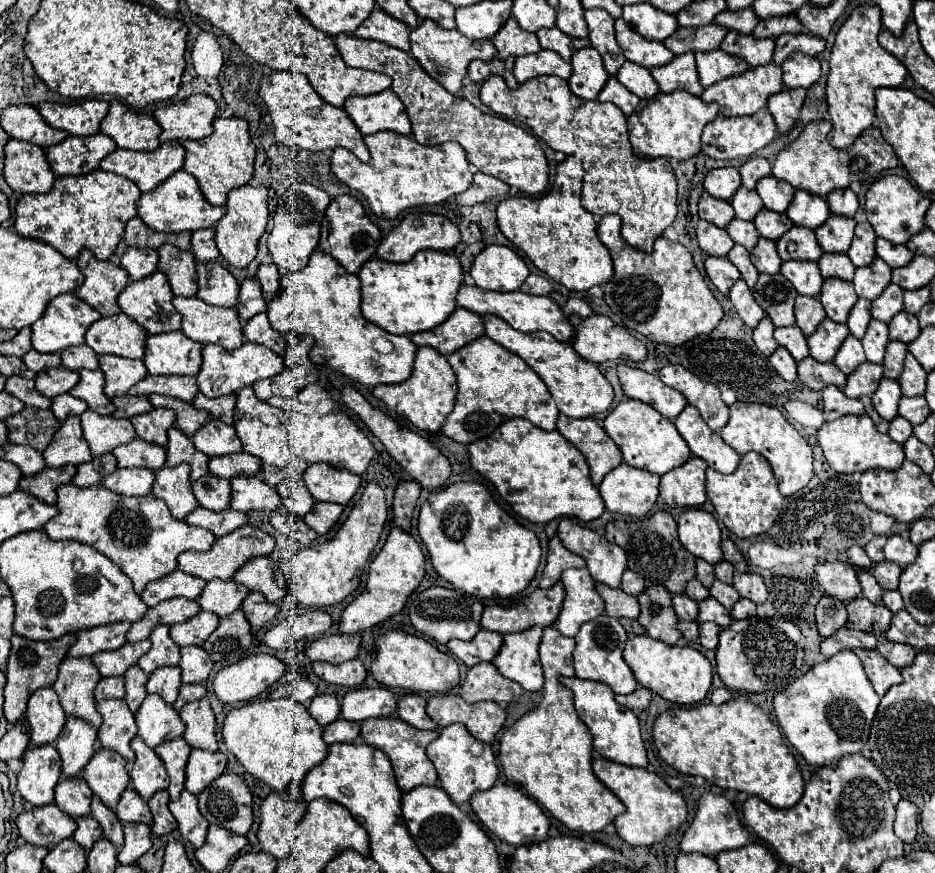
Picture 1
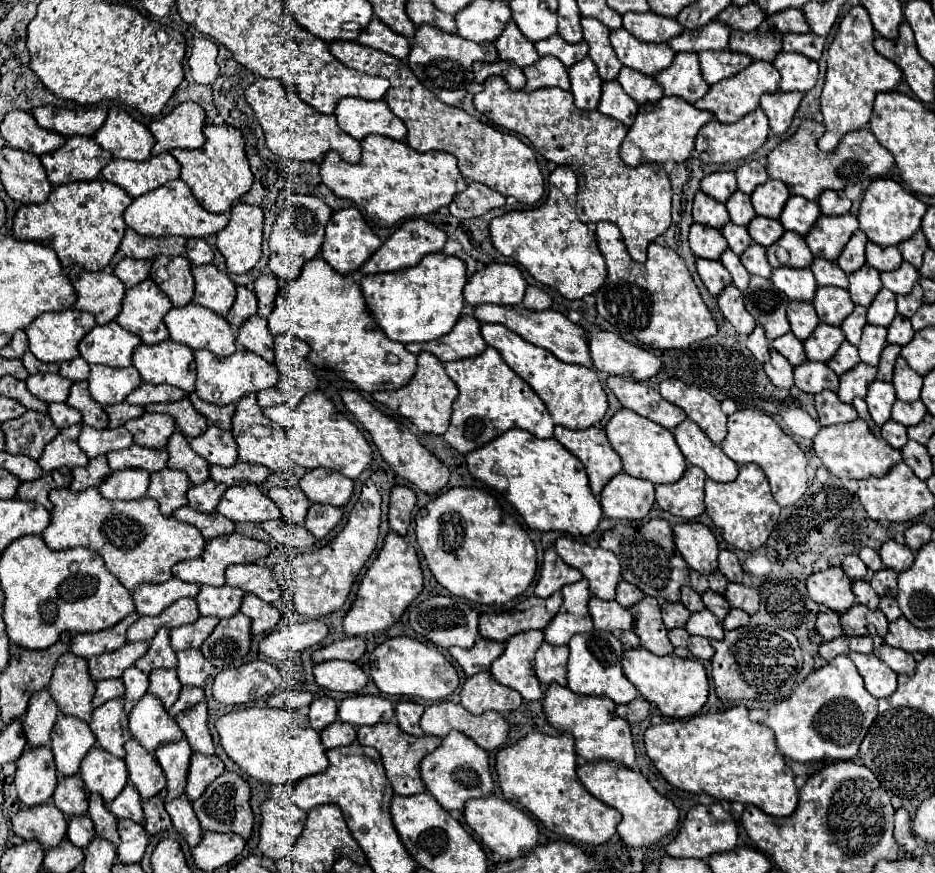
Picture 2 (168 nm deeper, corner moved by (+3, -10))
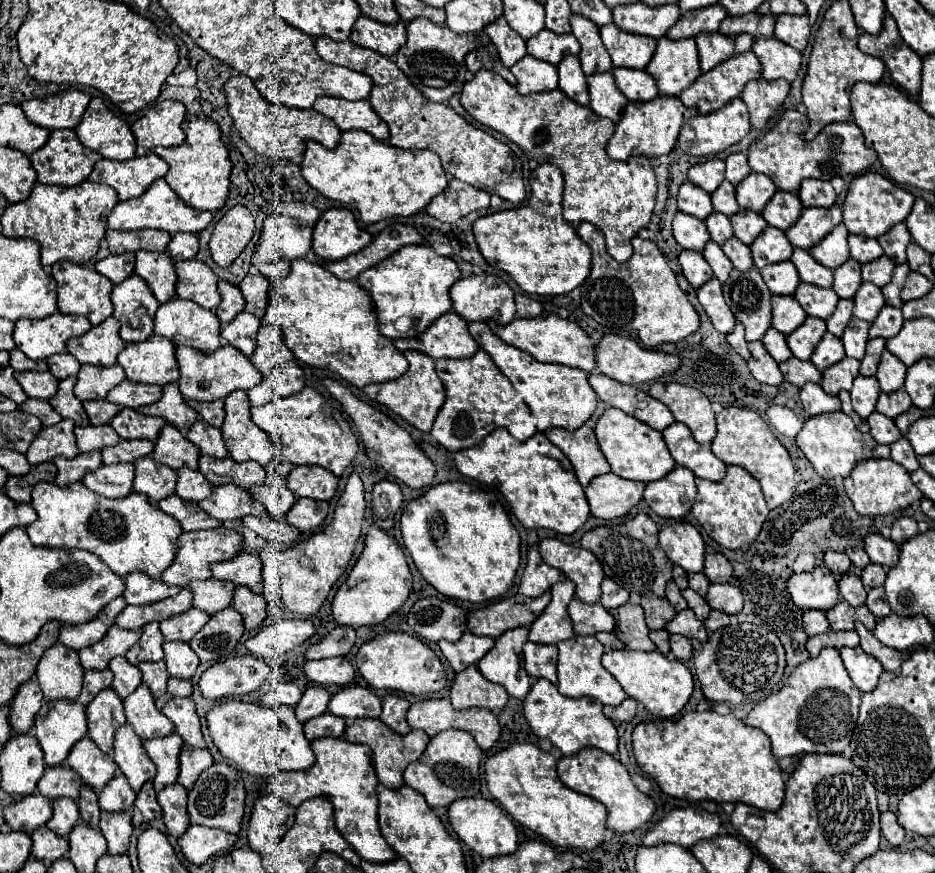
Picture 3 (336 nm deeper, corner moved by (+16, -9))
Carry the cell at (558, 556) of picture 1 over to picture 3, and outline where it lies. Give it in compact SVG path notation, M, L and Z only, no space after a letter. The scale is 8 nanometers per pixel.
M530 547L528 549L528 563L520 581L520 595L524 597L540 597L542 593L546 593L554 583L564 581L564 573L560 573L560 569L550 567L548 563L544 563L544 559L538 553L538 547Z

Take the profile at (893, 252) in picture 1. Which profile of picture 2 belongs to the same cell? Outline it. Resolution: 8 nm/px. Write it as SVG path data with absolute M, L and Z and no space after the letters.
M867 242L865 254L867 254L867 264L877 268L879 272L895 270L903 262L897 246L875 246L875 242Z

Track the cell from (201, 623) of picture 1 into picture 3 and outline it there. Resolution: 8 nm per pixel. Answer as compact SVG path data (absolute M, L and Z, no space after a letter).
M190 607L188 611L160 623L164 641L190 641L210 619L208 613Z

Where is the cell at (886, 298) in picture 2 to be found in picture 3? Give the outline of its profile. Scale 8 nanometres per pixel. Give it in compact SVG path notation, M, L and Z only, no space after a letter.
M862 283L858 293L854 295L854 315L862 321L872 323L884 305L886 301L880 293L880 287L872 283Z

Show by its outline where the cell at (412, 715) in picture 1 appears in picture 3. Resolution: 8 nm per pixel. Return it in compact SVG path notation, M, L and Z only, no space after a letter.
M386 695L382 699L382 713L380 719L396 733L404 735L410 733L410 727L406 723L406 713L410 709L410 703L400 695Z

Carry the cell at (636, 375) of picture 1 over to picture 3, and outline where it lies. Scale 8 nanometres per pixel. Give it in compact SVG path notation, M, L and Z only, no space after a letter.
M592 373L588 377L588 381L590 381L592 389L596 391L596 395L608 407L618 407L624 413L650 425L656 431L664 431L668 425L674 423L674 415L670 413L670 409L638 387L628 387L628 385L608 379L606 375L600 375L600 373Z

